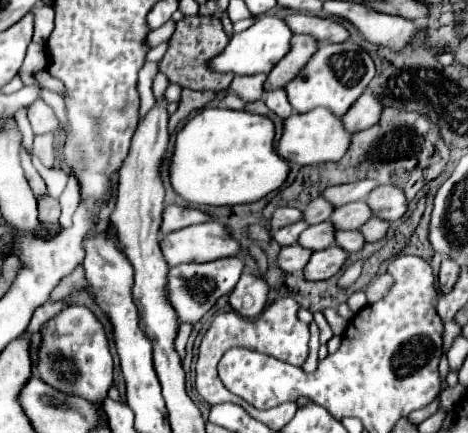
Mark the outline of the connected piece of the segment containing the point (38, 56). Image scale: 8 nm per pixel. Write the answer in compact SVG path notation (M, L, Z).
M31 43L29 49L27 49L27 57L23 61L23 67L19 71L19 77L25 81L25 85L37 85L33 73L41 67L45 67L45 49L37 43Z

